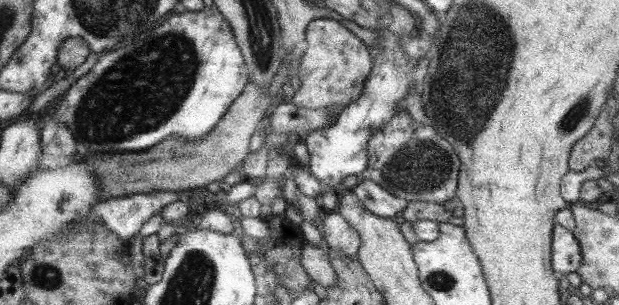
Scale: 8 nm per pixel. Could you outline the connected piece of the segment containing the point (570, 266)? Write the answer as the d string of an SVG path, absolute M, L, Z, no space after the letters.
M555 224L552 229L552 270L563 276L579 270L582 262L582 251L579 241L563 226Z

